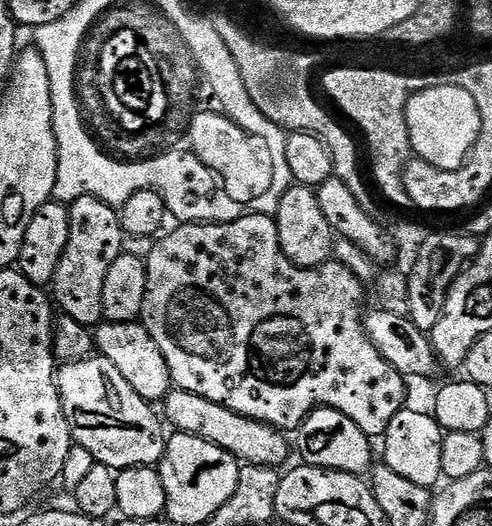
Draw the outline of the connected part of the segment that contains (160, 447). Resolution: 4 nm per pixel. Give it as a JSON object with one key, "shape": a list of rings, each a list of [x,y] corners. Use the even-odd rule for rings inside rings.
{"shape":[[[93,354],[87,360],[60,364],[56,373],[60,401],[72,427],[75,443],[90,450],[97,464],[113,470],[156,466],[164,457],[166,424],[149,401],[143,400],[118,374],[118,366],[104,356]]]}

